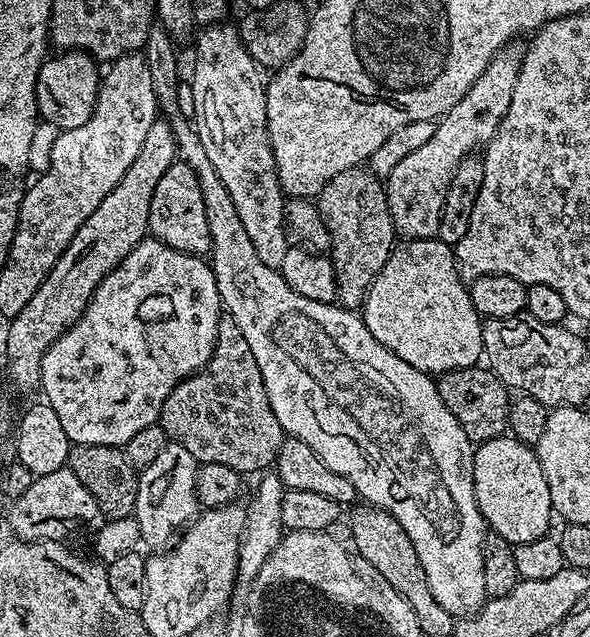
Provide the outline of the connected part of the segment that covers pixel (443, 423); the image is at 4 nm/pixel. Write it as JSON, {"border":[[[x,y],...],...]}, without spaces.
{"border":[[[160,23],[153,25],[145,40],[143,56],[147,63],[147,71],[151,71],[151,83],[155,87],[157,108],[163,114],[164,120],[169,122],[171,131],[175,135],[179,160],[187,163],[187,167],[191,167],[191,171],[197,173],[199,187],[203,191],[203,211],[207,211],[211,264],[215,275],[215,283],[219,287],[221,304],[224,312],[233,317],[235,323],[239,323],[239,331],[243,331],[243,339],[247,339],[247,343],[251,347],[251,355],[255,355],[255,363],[259,363],[259,371],[263,375],[263,383],[267,387],[267,399],[271,403],[271,411],[275,411],[275,419],[279,419],[281,428],[285,430],[288,436],[298,437],[300,441],[307,443],[307,447],[311,447],[311,451],[315,451],[315,455],[319,455],[319,459],[323,459],[323,463],[327,463],[327,467],[331,467],[331,471],[335,471],[348,479],[355,487],[358,498],[362,502],[375,505],[378,509],[387,511],[395,519],[399,519],[399,527],[403,527],[403,531],[407,531],[407,539],[411,539],[411,544],[415,546],[415,555],[419,555],[419,563],[427,575],[427,587],[431,587],[431,595],[435,595],[435,603],[439,603],[439,607],[443,607],[443,611],[450,613],[454,619],[468,617],[476,613],[487,600],[483,587],[483,551],[481,550],[484,546],[487,526],[485,520],[481,517],[477,500],[473,494],[474,442],[469,440],[467,431],[463,431],[463,427],[459,427],[459,419],[455,419],[455,415],[451,415],[451,411],[447,411],[447,403],[443,403],[443,399],[437,390],[437,382],[430,374],[424,373],[423,370],[417,370],[410,363],[404,362],[399,355],[392,353],[391,350],[379,343],[379,340],[371,335],[371,331],[367,329],[362,318],[356,312],[350,311],[337,303],[328,305],[327,303],[319,303],[315,299],[303,299],[303,295],[299,295],[295,291],[291,291],[291,287],[287,287],[287,279],[283,279],[283,275],[278,270],[267,267],[266,264],[259,261],[258,252],[255,251],[254,244],[248,239],[247,232],[243,229],[243,222],[239,219],[238,212],[235,211],[231,196],[228,195],[223,181],[216,174],[215,167],[211,165],[211,160],[207,159],[203,144],[200,142],[197,130],[194,128],[194,122],[184,118],[182,112],[179,111],[179,104],[177,104],[178,92],[176,90],[179,82],[179,76],[177,76],[177,49],[173,44],[175,44],[174,38]]]}

